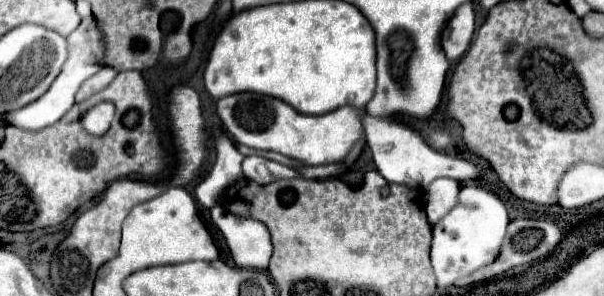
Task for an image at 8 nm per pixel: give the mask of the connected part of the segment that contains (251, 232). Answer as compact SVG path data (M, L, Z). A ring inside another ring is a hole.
M214 206L210 210L210 218L226 238L232 260L238 268L268 268L268 260L272 256L272 242L270 232L264 224L260 224L258 220L226 214L222 206Z

